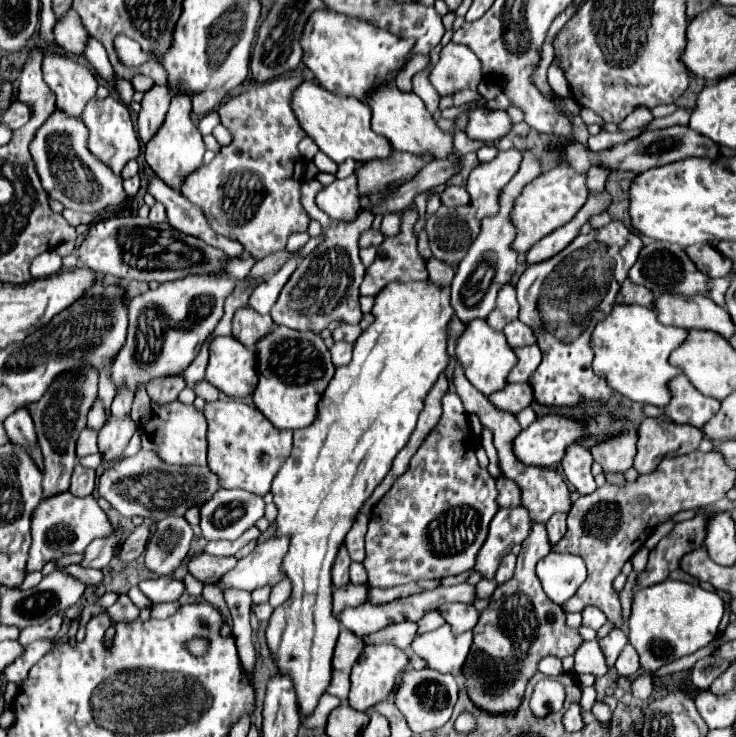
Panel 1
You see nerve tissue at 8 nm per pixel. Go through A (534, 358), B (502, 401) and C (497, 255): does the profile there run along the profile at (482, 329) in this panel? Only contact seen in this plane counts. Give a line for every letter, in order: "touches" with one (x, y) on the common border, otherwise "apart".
A: touches (514, 364)
B: touches (497, 389)
C: touches (475, 319)

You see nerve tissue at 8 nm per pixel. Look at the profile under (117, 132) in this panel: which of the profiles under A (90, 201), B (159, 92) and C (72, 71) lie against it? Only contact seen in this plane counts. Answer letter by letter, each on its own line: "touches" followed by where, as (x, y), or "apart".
A: touches (93, 152)
B: touches (135, 129)
C: touches (86, 104)

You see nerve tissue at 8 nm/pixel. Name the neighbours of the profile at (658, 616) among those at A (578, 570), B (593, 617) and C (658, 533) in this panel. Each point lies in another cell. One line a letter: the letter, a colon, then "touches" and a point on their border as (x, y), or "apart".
A: apart
B: apart
C: apart

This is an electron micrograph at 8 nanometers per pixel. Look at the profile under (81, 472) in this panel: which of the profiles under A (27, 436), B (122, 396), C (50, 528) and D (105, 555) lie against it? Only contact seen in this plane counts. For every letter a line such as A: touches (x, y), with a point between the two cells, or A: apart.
A: apart
B: apart
C: touches (79, 495)
D: apart

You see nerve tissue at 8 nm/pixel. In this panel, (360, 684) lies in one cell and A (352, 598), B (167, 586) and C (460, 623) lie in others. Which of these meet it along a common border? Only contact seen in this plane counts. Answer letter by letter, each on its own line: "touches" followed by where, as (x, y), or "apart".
A: apart
B: apart
C: apart

